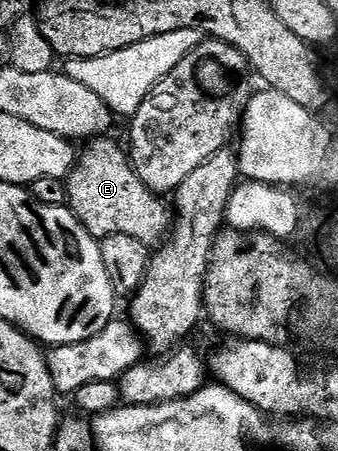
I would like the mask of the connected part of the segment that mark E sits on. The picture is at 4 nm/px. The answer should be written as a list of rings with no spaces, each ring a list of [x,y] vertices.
[[[97,137],[88,144],[86,151],[80,152],[69,174],[67,186],[69,198],[67,206],[74,217],[100,241],[107,237],[122,235],[135,237],[151,249],[160,248],[170,234],[174,216],[164,198],[156,195],[135,173],[128,150],[121,147],[113,137]]]

